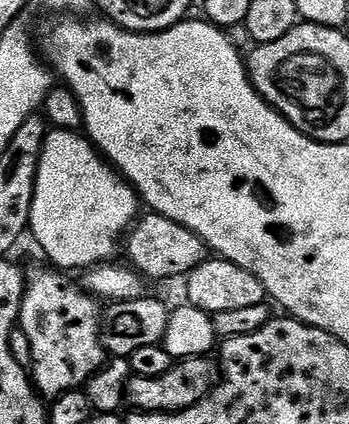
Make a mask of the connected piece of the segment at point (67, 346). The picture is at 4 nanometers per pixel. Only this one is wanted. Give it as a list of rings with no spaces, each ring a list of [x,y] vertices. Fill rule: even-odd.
[[[52,267],[37,268],[28,277],[25,297],[21,303],[19,327],[31,342],[31,383],[45,398],[56,398],[65,392],[84,389],[94,375],[101,371],[107,360],[105,347],[101,345],[103,308],[98,297],[90,294],[80,283],[68,280],[66,273]]]

